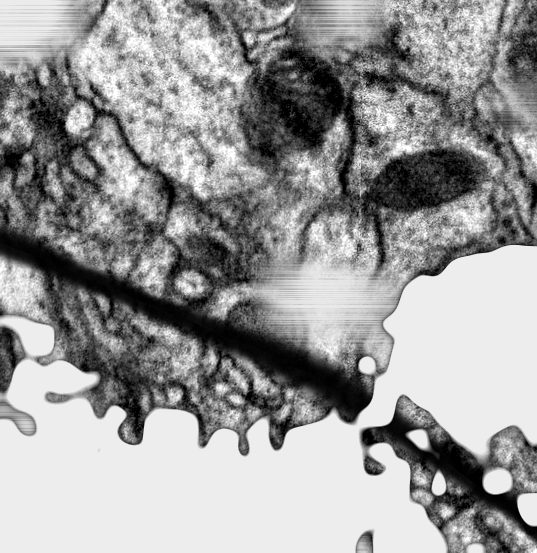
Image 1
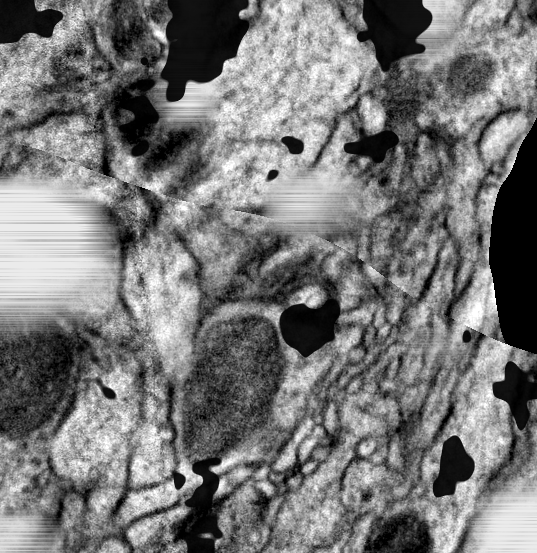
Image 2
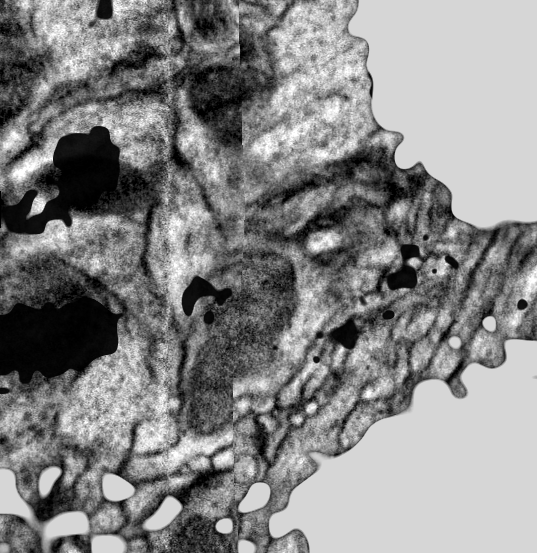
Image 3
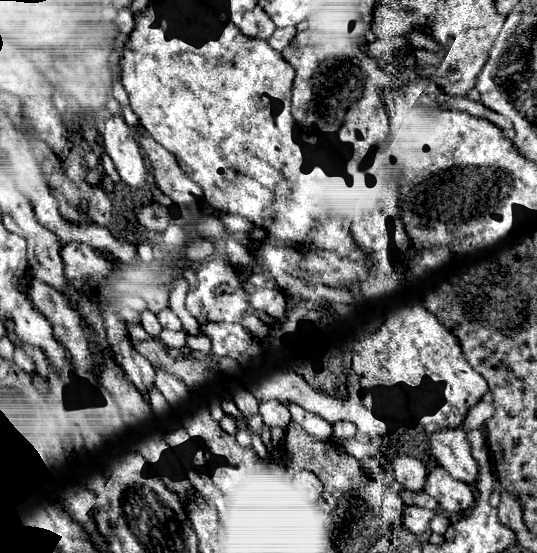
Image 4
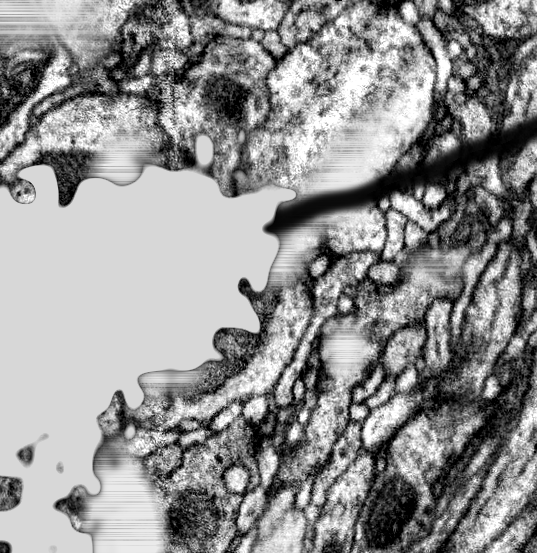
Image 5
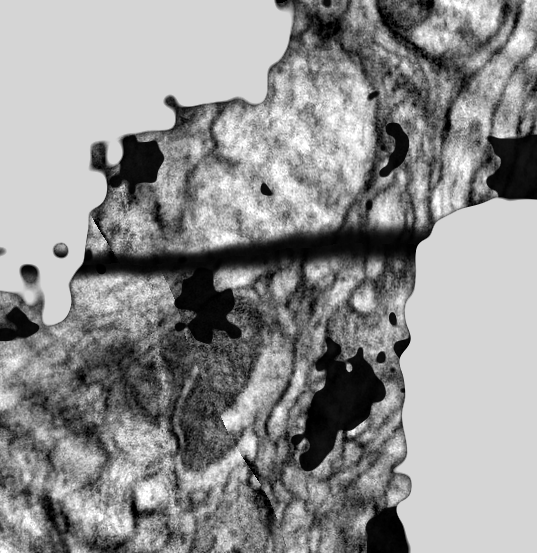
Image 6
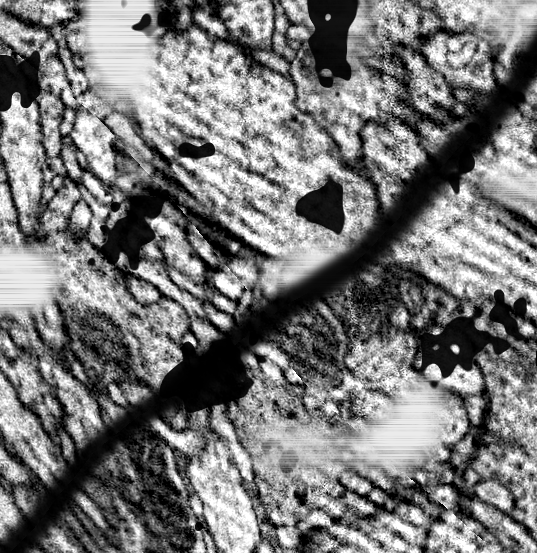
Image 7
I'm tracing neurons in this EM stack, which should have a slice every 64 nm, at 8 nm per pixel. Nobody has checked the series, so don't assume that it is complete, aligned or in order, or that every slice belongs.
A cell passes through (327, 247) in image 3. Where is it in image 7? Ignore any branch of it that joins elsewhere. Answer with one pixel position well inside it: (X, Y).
(230, 281)

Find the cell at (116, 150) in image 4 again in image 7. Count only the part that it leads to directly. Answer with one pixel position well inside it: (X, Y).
(93, 134)

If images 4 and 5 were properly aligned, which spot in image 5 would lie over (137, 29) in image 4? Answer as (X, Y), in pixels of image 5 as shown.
(417, 26)

